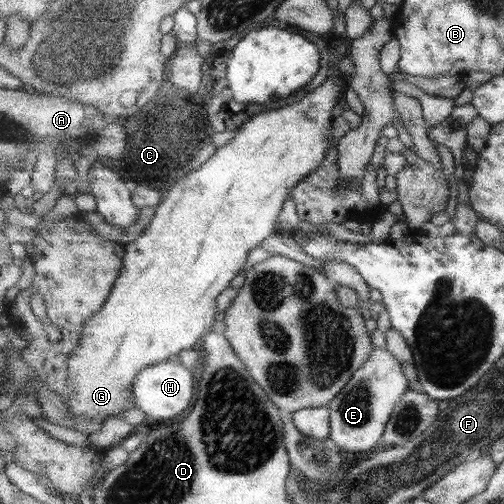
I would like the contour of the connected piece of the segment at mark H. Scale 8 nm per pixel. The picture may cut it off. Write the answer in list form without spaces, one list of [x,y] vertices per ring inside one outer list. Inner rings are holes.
[[[163,361],[155,365],[146,366],[139,372],[133,382],[133,395],[136,406],[153,420],[169,420],[173,416],[183,414],[193,402],[193,388],[195,388],[195,374],[181,362]]]

